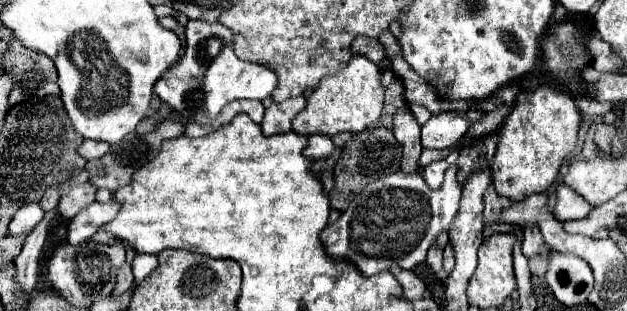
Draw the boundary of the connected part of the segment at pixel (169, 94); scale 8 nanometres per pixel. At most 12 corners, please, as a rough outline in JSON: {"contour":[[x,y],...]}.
{"contour":[[189,20],[183,58],[155,94],[209,124],[239,98],[265,100],[275,72],[239,60],[223,24]]}

